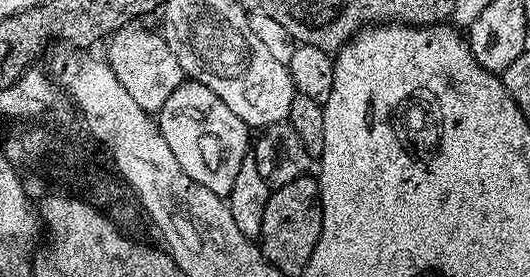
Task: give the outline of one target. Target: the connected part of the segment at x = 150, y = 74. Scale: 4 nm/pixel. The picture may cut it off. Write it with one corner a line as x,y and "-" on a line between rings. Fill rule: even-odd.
142,22
127,23
117,29
106,40
106,63
113,69
117,81
137,101
137,105
148,113
158,113
169,101
173,89
177,89
185,81
181,65
177,65
177,57
173,57
173,49
163,40
162,34
146,31

